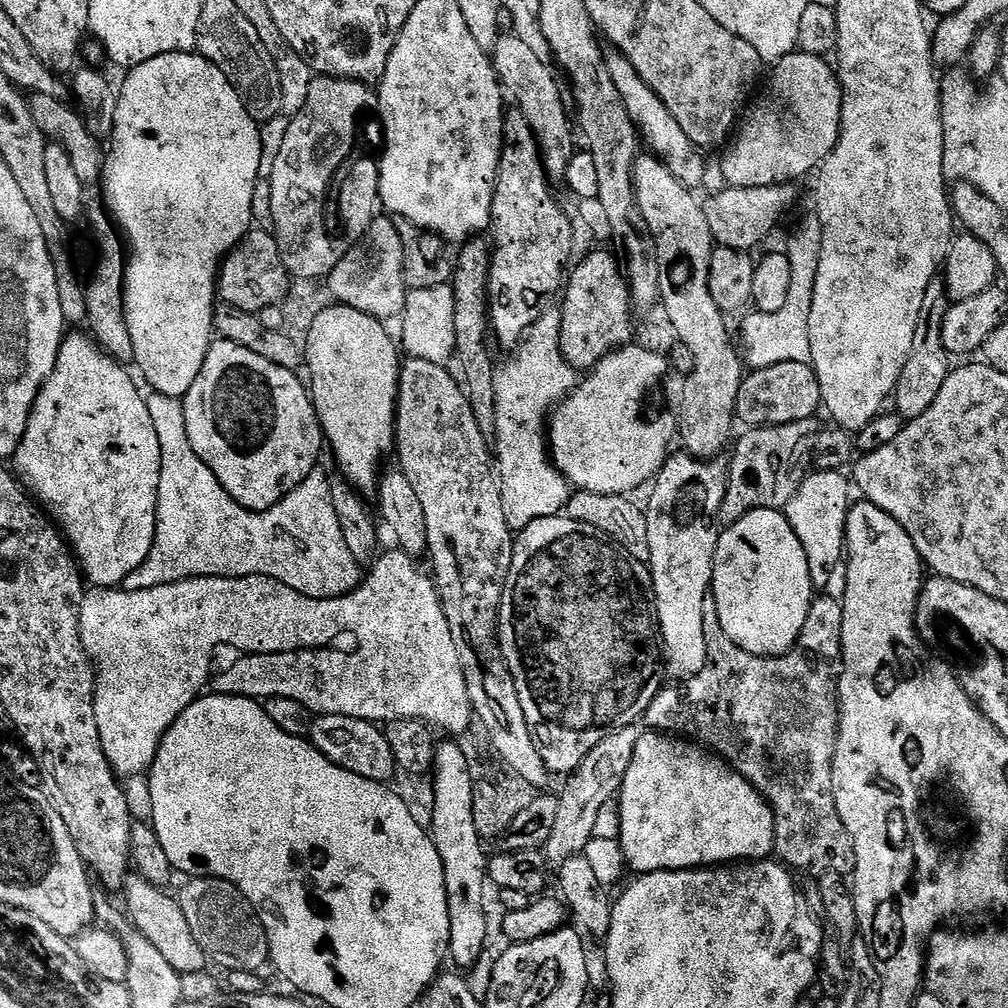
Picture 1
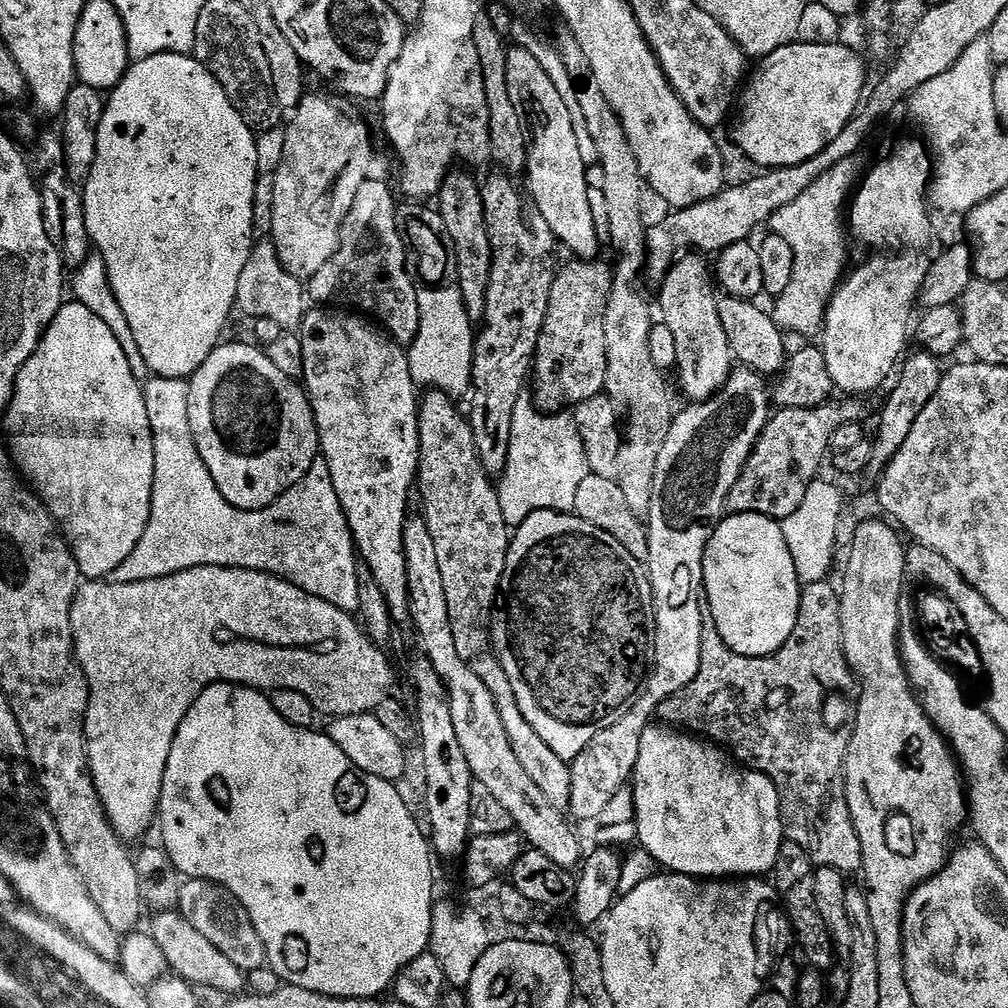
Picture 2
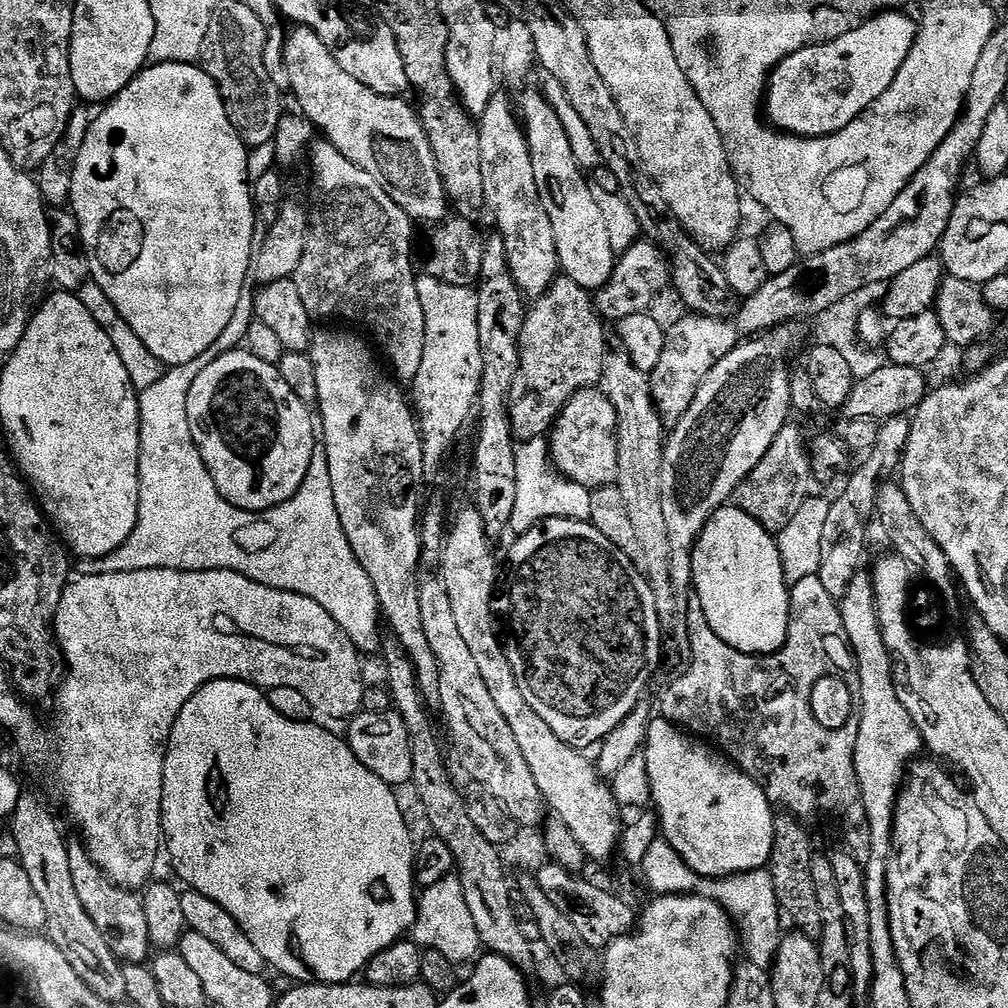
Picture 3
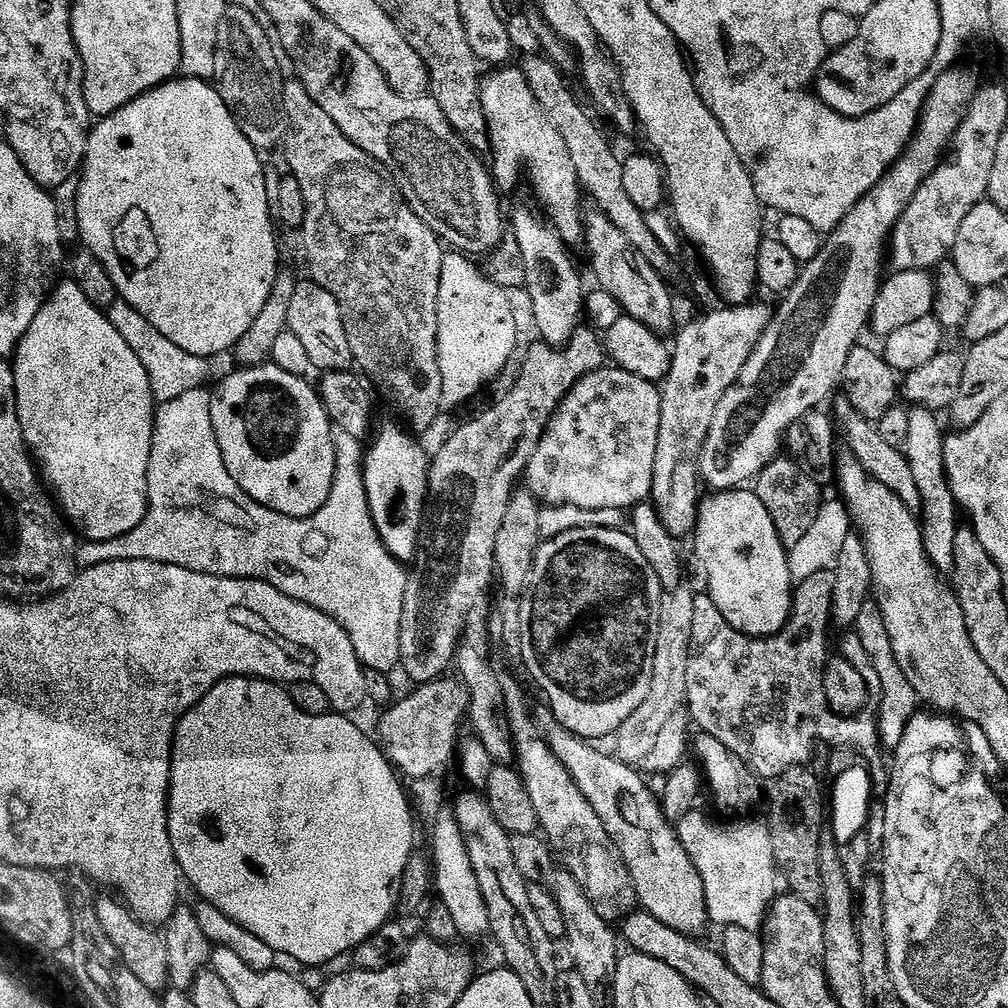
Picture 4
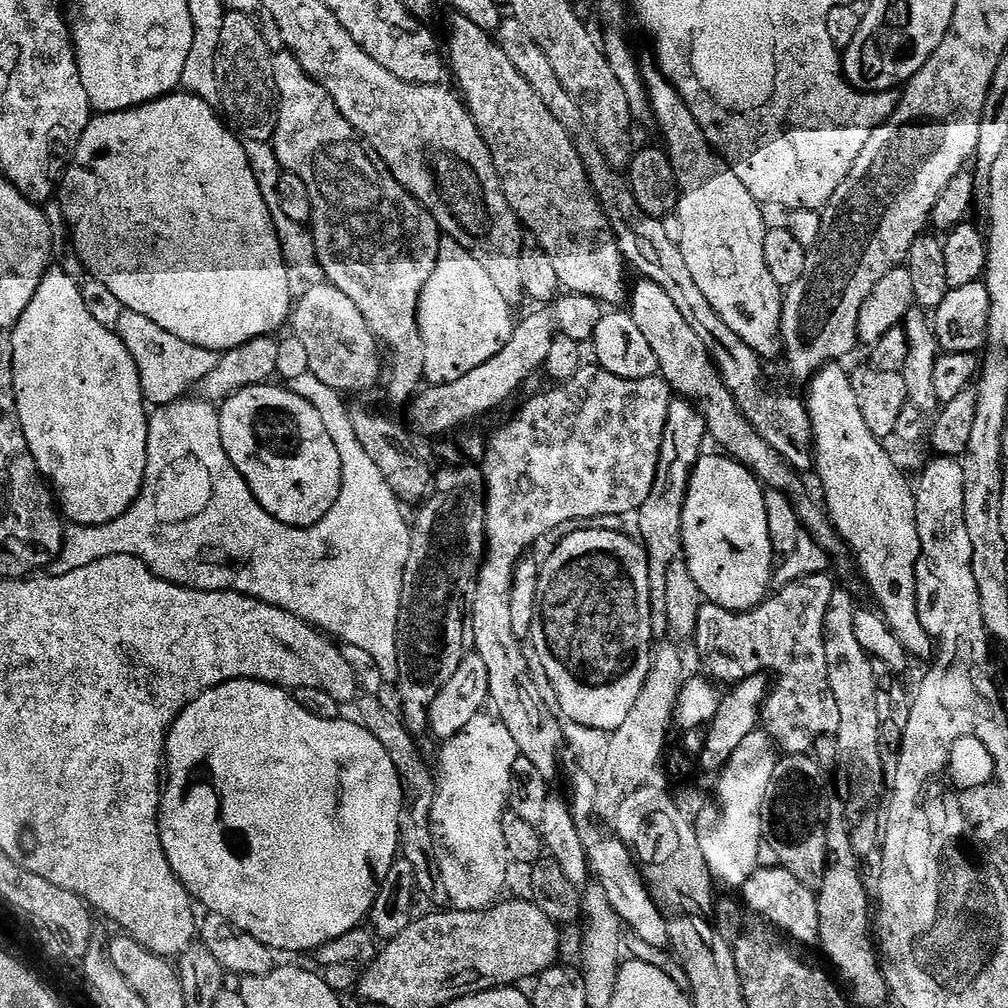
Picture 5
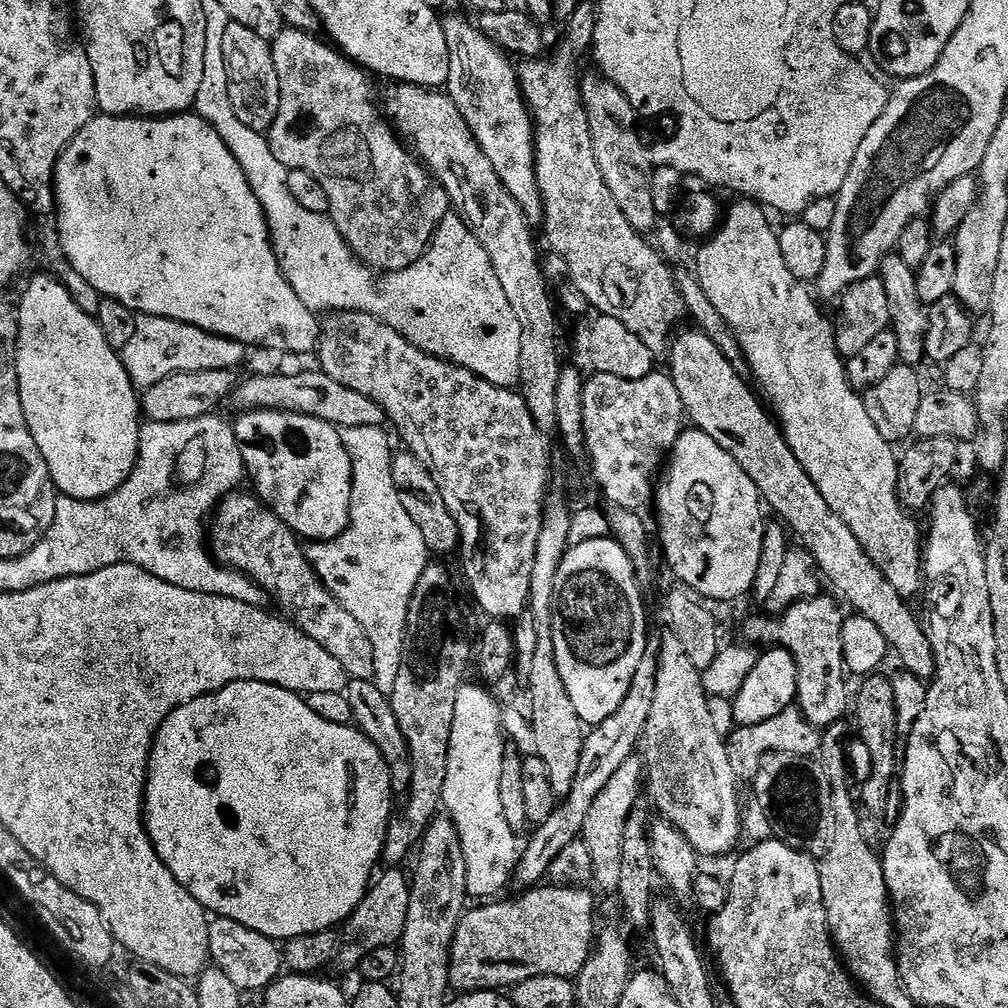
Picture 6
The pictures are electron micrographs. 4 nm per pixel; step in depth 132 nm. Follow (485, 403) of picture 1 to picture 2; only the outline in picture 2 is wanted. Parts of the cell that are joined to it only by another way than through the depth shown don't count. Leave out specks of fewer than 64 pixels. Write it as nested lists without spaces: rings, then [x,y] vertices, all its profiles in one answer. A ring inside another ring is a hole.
[[[453,170],[448,173],[438,193],[438,211],[442,222],[446,222],[446,234],[454,246],[456,259],[455,287],[459,288],[465,302],[465,310],[473,322],[483,321],[487,304],[487,287],[490,286],[492,252],[490,237],[483,214],[483,194],[481,181],[476,181],[468,172]]]

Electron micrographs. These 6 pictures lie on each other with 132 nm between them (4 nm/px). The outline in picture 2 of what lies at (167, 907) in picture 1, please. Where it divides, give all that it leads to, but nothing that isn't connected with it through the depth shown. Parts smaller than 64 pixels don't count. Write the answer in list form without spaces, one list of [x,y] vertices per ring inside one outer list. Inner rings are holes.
[[[179,911],[157,912],[151,918],[153,920],[150,935],[154,942],[158,942],[158,946],[162,946],[162,952],[166,954],[171,971],[179,979],[187,980],[193,986],[214,986],[232,998],[239,997],[245,991],[245,972],[234,966],[234,962],[230,962],[230,958],[226,958],[226,954],[222,954],[218,946],[214,946],[202,934],[198,934],[198,930],[194,930],[194,926],[190,926],[188,919],[180,915]]]

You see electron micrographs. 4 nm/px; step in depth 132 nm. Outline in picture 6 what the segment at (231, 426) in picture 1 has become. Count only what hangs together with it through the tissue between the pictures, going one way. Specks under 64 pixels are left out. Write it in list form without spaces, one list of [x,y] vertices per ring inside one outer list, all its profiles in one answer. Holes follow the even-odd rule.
[[[253,410],[243,413],[239,417],[240,421],[235,421],[236,429],[236,447],[242,450],[242,462],[247,479],[252,480],[251,487],[254,489],[255,495],[259,496],[268,509],[278,518],[282,518],[282,522],[286,522],[286,526],[291,532],[296,533],[297,537],[303,538],[308,542],[323,542],[325,540],[333,540],[338,538],[348,529],[350,522],[350,494],[352,493],[352,463],[350,462],[350,454],[346,454],[346,446],[340,437],[340,429],[335,424],[327,424],[313,416],[303,416],[302,414],[294,414],[293,412],[265,412],[263,410]]]

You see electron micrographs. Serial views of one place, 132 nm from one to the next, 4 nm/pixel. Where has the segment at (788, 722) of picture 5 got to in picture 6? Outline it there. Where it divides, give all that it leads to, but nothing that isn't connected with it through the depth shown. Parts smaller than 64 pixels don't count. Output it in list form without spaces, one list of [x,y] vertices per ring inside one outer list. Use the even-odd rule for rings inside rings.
[[[827,594],[812,596],[771,618],[767,615],[756,616],[744,624],[744,636],[748,639],[745,641],[761,640],[764,646],[779,646],[793,655],[794,662],[797,663],[795,703],[800,713],[821,730],[830,724],[841,723],[845,719],[844,711],[847,708],[849,711],[850,708],[849,677],[846,675],[842,654],[842,626],[846,619],[846,612],[838,603],[837,597],[832,596]]]

